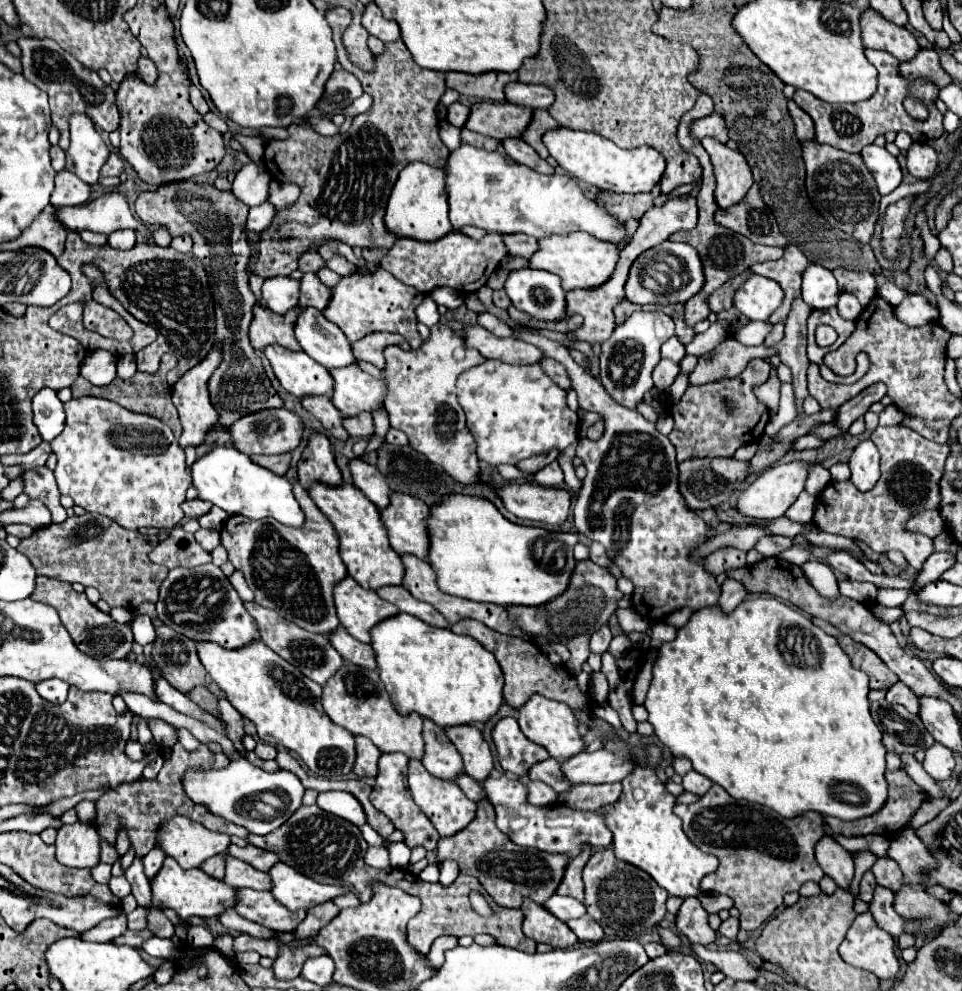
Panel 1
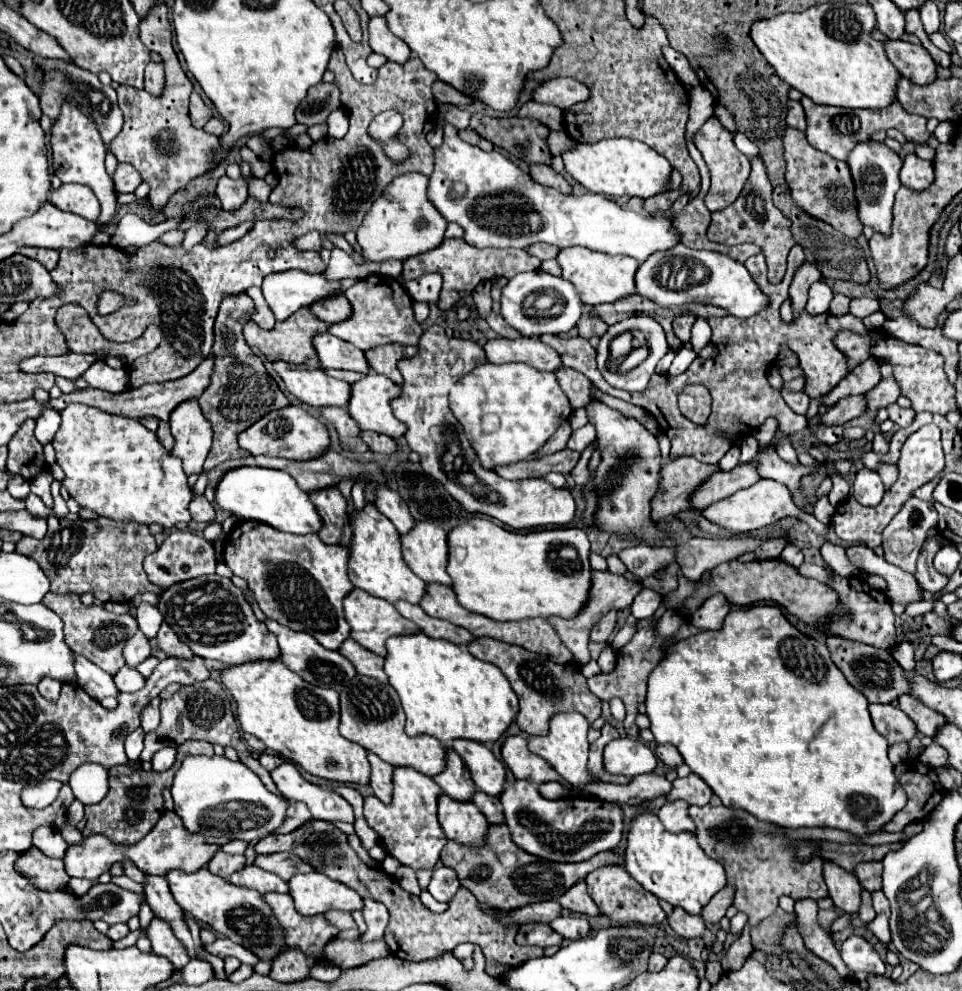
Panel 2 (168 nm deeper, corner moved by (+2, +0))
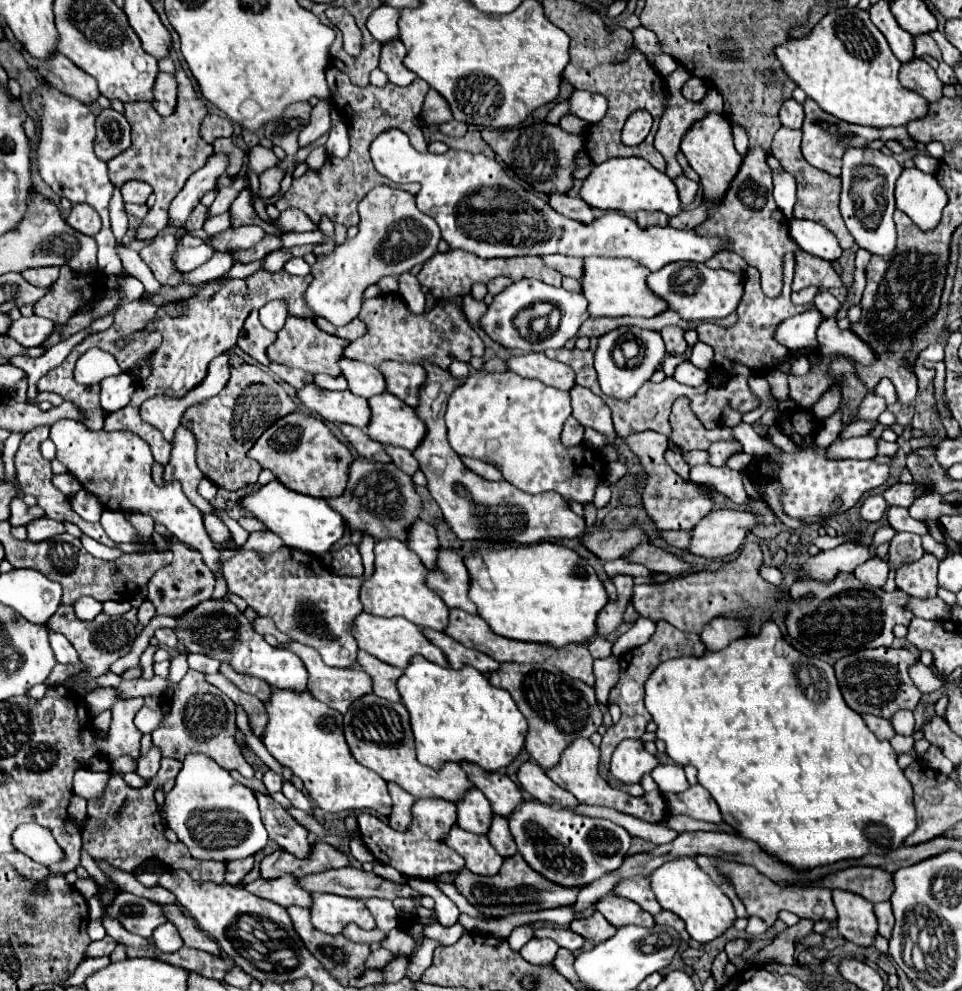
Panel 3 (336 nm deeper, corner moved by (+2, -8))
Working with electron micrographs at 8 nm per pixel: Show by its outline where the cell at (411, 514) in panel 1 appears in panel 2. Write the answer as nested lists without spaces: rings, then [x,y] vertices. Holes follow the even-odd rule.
[[[415,522],[411,532],[401,534],[401,550],[405,564],[425,582],[441,582],[451,586],[445,572],[447,566],[447,534],[429,522]]]

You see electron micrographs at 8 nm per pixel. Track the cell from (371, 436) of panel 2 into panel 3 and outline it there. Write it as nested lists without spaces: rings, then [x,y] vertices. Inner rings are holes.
[[[385,446],[387,454],[393,458],[393,462],[409,476],[413,476],[419,470],[419,462],[413,458],[413,454],[405,448],[397,448],[397,446]]]

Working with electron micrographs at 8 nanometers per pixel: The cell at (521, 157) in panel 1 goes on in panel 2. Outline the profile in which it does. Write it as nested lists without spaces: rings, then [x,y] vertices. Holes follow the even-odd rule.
[[[529,164],[529,174],[531,174],[531,178],[535,182],[539,182],[543,186],[551,186],[551,188],[563,192],[563,194],[571,194],[571,186],[551,166],[545,166],[545,164]]]

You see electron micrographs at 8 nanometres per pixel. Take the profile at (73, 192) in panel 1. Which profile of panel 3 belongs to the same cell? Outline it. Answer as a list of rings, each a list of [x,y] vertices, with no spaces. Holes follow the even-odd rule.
[[[73,204],[67,224],[87,236],[95,236],[101,230],[101,218],[89,204]]]

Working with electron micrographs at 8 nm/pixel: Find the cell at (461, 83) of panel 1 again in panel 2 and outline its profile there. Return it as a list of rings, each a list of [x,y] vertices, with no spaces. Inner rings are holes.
[[[437,80],[437,82],[433,84],[433,96],[435,96],[435,100],[437,100],[439,104],[449,102],[449,104],[459,106],[459,104],[471,104],[471,102],[473,102],[471,96],[465,96],[465,94],[461,94],[461,92],[453,90],[449,84],[445,84],[445,82],[441,82],[441,80]]]

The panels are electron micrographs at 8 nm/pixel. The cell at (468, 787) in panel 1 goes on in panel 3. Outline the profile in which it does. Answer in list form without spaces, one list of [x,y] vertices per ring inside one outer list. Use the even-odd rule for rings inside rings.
[[[493,816],[491,830],[489,830],[487,838],[489,838],[489,842],[493,844],[493,848],[497,850],[497,854],[501,854],[503,858],[509,858],[509,856],[517,854],[517,846],[515,846],[515,842],[513,842],[511,832],[509,832],[507,818]]]

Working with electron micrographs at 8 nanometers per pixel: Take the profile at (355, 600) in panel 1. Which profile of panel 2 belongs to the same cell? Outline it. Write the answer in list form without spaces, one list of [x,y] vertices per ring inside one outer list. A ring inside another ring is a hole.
[[[353,588],[345,600],[343,600],[343,612],[345,612],[345,620],[351,626],[351,638],[355,642],[359,642],[361,646],[365,646],[367,650],[385,656],[385,640],[393,634],[413,634],[419,628],[415,624],[411,624],[407,618],[403,618],[393,604],[381,600],[381,598],[373,598],[369,596],[365,590],[357,590]]]

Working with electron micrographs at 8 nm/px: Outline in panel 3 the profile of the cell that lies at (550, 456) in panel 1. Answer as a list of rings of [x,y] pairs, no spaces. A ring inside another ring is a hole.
[[[569,416],[567,422],[565,422],[565,426],[563,426],[561,442],[565,446],[577,446],[577,444],[583,442],[583,432],[585,432],[585,428],[573,416]]]

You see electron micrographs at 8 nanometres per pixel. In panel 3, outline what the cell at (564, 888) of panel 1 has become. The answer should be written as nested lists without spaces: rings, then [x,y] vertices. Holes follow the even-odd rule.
[[[595,912],[591,918],[585,918],[585,920],[573,920],[569,928],[573,932],[577,932],[579,936],[585,936],[585,940],[589,940],[593,946],[605,942],[607,938],[613,938],[615,932],[617,932],[617,928],[611,926],[601,916],[601,912]]]

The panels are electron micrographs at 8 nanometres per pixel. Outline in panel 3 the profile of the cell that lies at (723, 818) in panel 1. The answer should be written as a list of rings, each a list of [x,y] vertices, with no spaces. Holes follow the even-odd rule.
[[[717,860],[717,870],[727,874],[729,880],[733,882],[733,888],[737,892],[737,896],[741,898],[741,902],[745,904],[747,908],[747,914],[749,916],[759,916],[765,920],[767,926],[773,926],[773,922],[777,920],[777,914],[781,910],[787,910],[787,912],[793,912],[797,914],[799,918],[807,918],[807,920],[813,920],[813,922],[819,922],[819,920],[827,920],[827,922],[833,922],[837,920],[837,910],[831,902],[831,892],[827,888],[801,888],[801,886],[787,886],[787,888],[781,888],[779,884],[771,882],[769,878],[761,876],[755,868],[749,868],[745,864],[735,864],[735,862],[723,862],[723,860]]]

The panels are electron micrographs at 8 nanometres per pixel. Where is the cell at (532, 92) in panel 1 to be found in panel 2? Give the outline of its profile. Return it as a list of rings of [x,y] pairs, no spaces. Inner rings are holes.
[[[557,78],[557,80],[549,80],[545,84],[541,84],[539,88],[533,90],[533,100],[535,102],[545,102],[545,104],[553,104],[559,106],[561,110],[571,108],[573,104],[587,100],[589,98],[589,90],[585,84],[573,80],[573,78]]]

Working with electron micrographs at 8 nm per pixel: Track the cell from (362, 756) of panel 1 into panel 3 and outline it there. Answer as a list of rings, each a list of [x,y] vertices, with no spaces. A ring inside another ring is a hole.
[[[389,784],[389,794],[393,798],[393,814],[389,816],[389,826],[395,830],[407,830],[411,824],[411,808],[413,808],[413,796],[399,788],[397,784]]]

